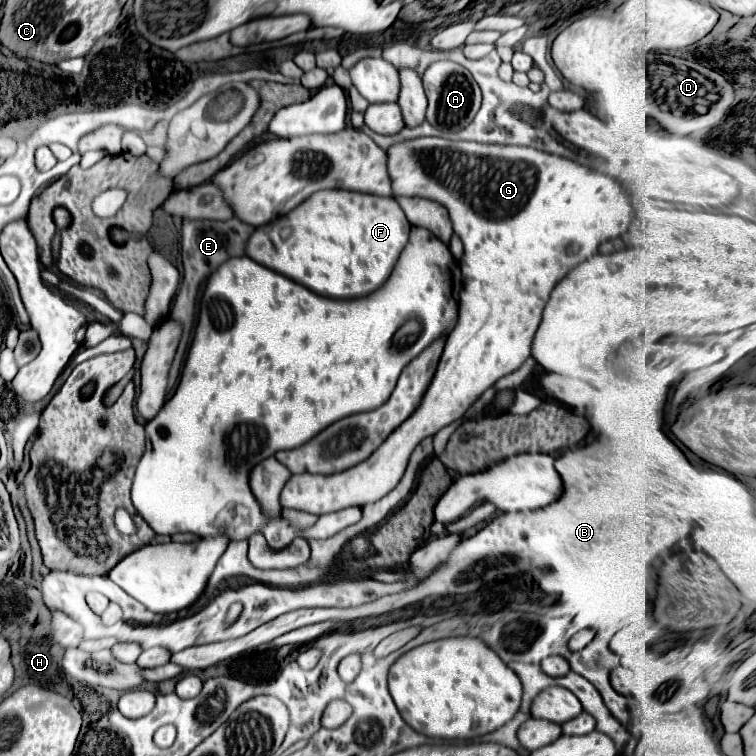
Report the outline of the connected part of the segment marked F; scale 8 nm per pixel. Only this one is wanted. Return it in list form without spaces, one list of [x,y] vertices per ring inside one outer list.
[[[321,190],[283,218],[255,228],[247,256],[321,296],[359,298],[389,278],[409,230],[411,224],[395,198]]]

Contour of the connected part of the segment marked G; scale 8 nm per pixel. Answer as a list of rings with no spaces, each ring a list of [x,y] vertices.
[[[417,138],[417,140],[407,140],[407,142],[401,142],[401,144],[395,144],[389,148],[389,176],[391,176],[391,184],[393,184],[393,196],[419,196],[419,198],[427,198],[427,200],[433,200],[433,202],[439,202],[441,206],[447,208],[449,212],[449,220],[453,224],[453,232],[461,238],[463,242],[463,248],[465,248],[465,254],[461,258],[461,272],[463,272],[463,290],[461,290],[461,298],[459,298],[459,322],[457,326],[451,330],[451,334],[447,336],[447,342],[445,342],[445,348],[443,348],[443,354],[441,354],[441,360],[439,360],[439,366],[437,366],[437,372],[433,376],[433,382],[421,402],[421,406],[415,410],[415,414],[411,418],[407,418],[365,462],[345,470],[345,472],[339,472],[339,474],[331,474],[331,476],[319,476],[319,474],[297,474],[297,476],[291,476],[281,492],[281,506],[287,506],[287,508],[295,508],[295,510],[305,510],[309,514],[315,514],[315,516],[321,516],[321,514],[329,514],[329,512],[337,512],[337,510],[343,510],[343,508],[349,508],[349,506],[359,506],[363,508],[365,504],[371,504],[371,502],[377,502],[381,500],[383,496],[387,496],[401,480],[405,468],[407,468],[407,460],[411,456],[411,452],[415,450],[415,446],[427,438],[427,436],[433,436],[435,432],[439,432],[443,426],[449,426],[451,422],[459,420],[467,410],[469,406],[489,388],[493,386],[501,376],[507,376],[511,374],[513,370],[517,370],[527,358],[529,358],[529,344],[531,344],[531,338],[533,338],[533,332],[537,330],[537,324],[541,322],[541,312],[545,308],[545,302],[549,298],[549,292],[555,288],[557,280],[561,280],[575,264],[581,264],[583,260],[591,258],[597,254],[597,248],[601,242],[605,240],[611,240],[611,238],[617,238],[619,234],[623,234],[631,220],[633,220],[633,206],[631,206],[631,200],[629,196],[625,194],[623,186],[613,180],[611,176],[607,174],[599,174],[587,166],[581,166],[573,160],[567,160],[563,156],[555,156],[555,154],[549,154],[549,152],[541,152],[537,148],[531,148],[531,146],[509,146],[509,144],[479,144],[479,142],[453,142],[453,140],[445,140],[445,138]]]

